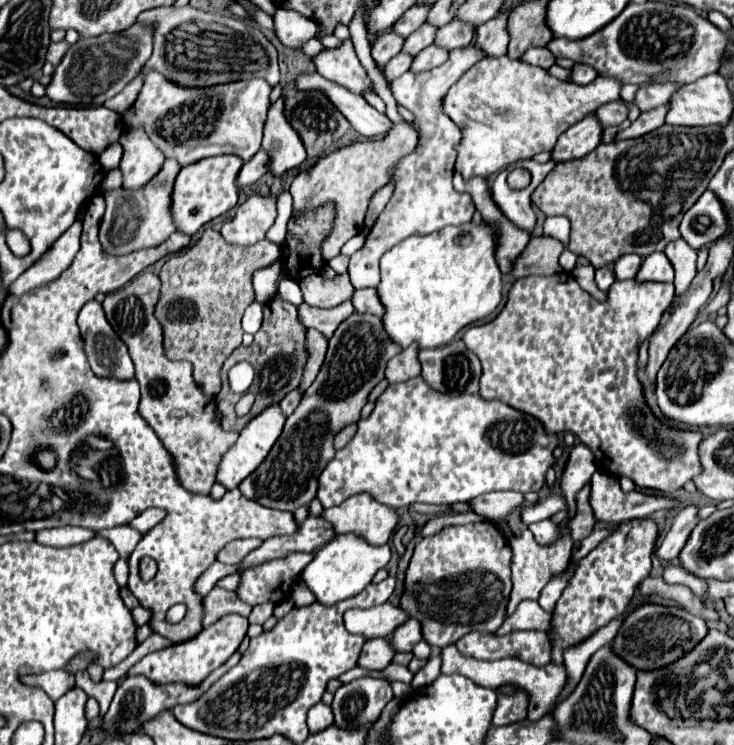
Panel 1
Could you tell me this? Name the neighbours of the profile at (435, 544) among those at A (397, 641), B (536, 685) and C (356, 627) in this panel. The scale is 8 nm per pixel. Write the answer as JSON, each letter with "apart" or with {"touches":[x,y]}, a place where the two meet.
{"A":{"touches":[419,625]},"B":{"touches":[445,646]},"C":{"touches":[403,611]}}

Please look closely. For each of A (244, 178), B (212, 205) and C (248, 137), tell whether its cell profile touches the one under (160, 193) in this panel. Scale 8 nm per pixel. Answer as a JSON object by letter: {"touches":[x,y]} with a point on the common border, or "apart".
{"A":"apart","B":{"touches":[169,200]},"C":{"touches":[175,161]}}

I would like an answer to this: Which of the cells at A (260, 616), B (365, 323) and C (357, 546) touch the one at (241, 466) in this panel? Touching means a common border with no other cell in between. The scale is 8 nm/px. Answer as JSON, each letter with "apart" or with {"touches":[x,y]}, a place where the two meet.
{"A":"apart","B":{"touches":[265,456]},"C":"apart"}

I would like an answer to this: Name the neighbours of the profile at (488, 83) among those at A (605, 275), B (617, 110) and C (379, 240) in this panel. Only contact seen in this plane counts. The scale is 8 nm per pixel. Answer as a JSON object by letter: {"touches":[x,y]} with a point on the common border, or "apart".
{"A":"apart","B":{"touches":[606,103]},"C":{"touches":[452,119]}}

